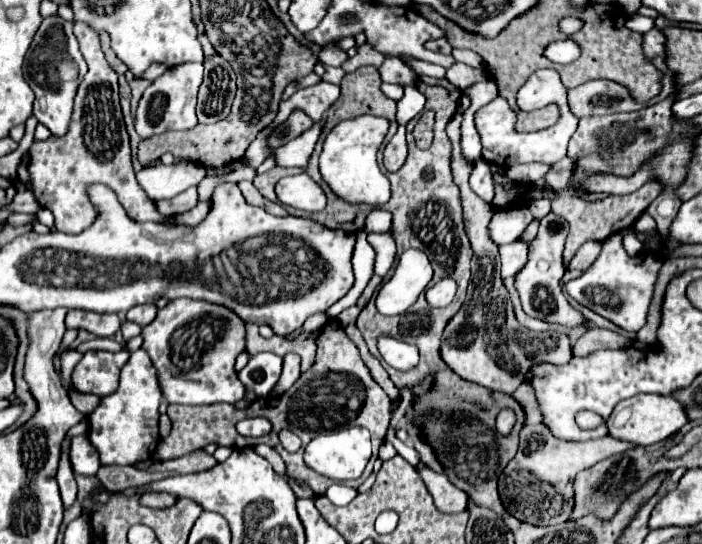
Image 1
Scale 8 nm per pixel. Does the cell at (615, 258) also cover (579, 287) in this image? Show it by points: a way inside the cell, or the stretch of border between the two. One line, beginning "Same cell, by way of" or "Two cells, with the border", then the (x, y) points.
Same cell, by way of (598, 272)

